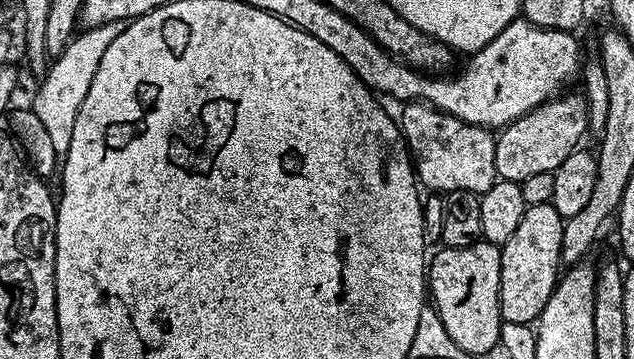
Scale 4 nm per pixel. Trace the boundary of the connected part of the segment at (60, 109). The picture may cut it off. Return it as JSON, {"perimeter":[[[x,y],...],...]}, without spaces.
{"perimeter":[[[127,20],[112,21],[99,27],[92,27],[75,34],[61,55],[51,62],[48,74],[41,78],[38,92],[34,95],[32,109],[44,129],[48,129],[48,138],[52,141],[52,149],[56,149],[59,157],[68,153],[68,145],[72,145],[72,129],[76,125],[76,113],[80,113],[80,105],[84,105],[84,97],[88,97],[88,88],[92,86],[92,77],[96,69],[100,69],[100,57],[116,37],[120,37],[126,28]]]}

